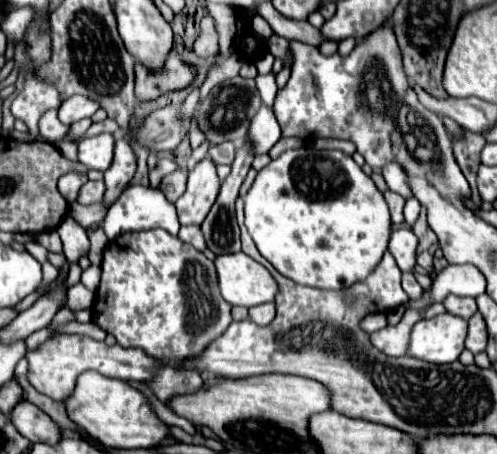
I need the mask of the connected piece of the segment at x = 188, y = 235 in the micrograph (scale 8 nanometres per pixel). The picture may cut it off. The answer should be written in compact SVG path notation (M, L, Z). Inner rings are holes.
M182 226L180 232L178 232L178 238L190 246L194 246L196 250L204 250L206 244L204 244L204 238L202 238L202 230L200 226Z

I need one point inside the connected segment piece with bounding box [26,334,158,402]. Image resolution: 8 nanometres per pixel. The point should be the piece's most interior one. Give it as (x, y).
(53, 368)

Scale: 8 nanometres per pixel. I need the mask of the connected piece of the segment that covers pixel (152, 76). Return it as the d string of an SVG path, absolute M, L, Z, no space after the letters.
M168 56L166 64L158 70L152 70L142 62L136 62L136 96L140 100L154 100L160 94L190 86L192 78L194 70L176 56Z

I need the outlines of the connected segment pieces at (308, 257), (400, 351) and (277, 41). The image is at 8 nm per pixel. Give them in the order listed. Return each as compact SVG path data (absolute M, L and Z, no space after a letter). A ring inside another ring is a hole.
M286 150L258 172L252 188L244 196L244 214L256 248L282 276L296 284L324 290L344 290L366 278L386 252L392 232L390 212L382 192L352 156L338 150Z
M408 306L402 320L394 328L382 328L382 330L370 334L372 346L378 348L380 352L384 352L386 356L394 356L394 358L404 356L406 354L406 340L410 338L410 330L420 318L422 318L420 312Z
M274 34L274 36L270 36L270 38L268 38L266 48L268 48L268 52L270 52L270 54L284 58L284 64L286 64L286 66L290 66L290 56L286 54L286 38L280 38L280 36L276 36L276 34Z

